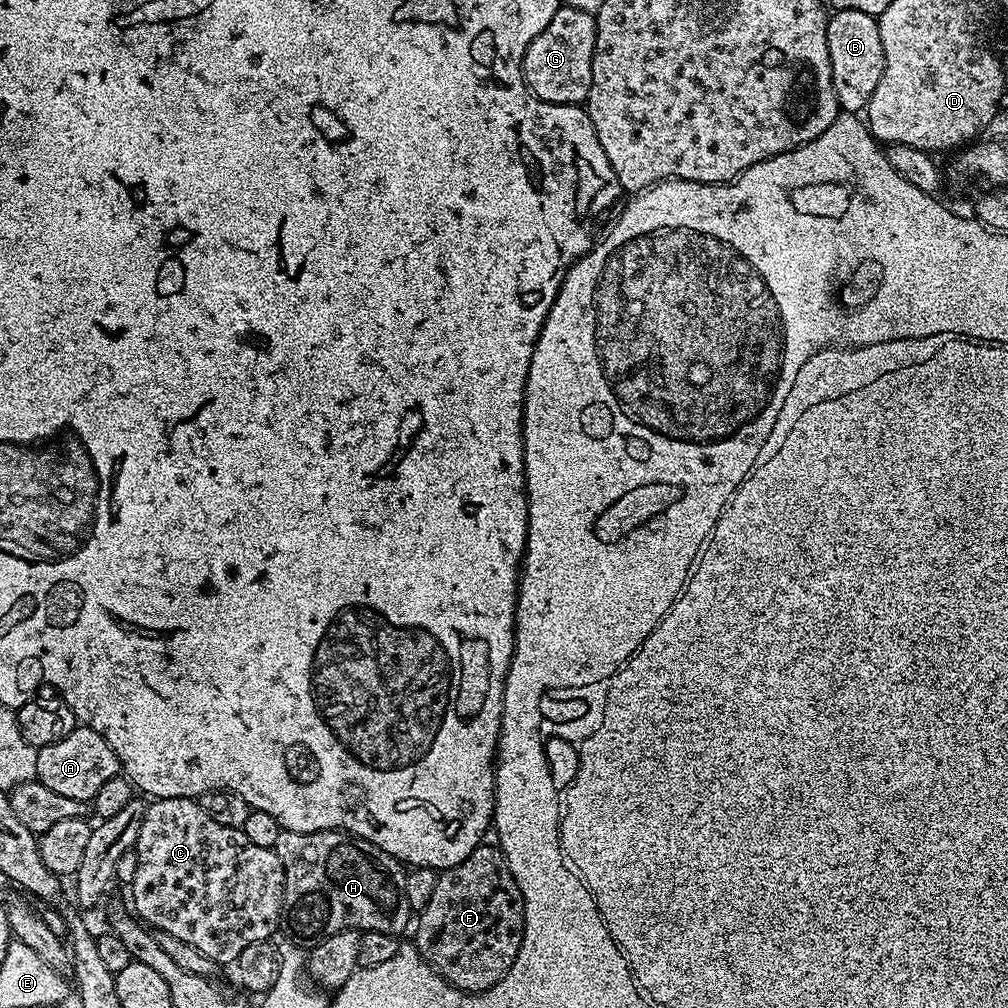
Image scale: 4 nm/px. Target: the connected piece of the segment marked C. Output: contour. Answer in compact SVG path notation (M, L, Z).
M153 799L145 807L140 839L134 850L138 854L138 874L134 874L130 892L135 915L149 929L174 934L174 938L198 946L216 965L235 965L242 950L268 942L280 928L284 871L278 854L266 846L254 846L243 828L214 822L195 799Z

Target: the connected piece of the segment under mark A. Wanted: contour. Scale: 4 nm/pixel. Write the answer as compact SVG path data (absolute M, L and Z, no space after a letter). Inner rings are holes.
M77 726L59 742L50 742L50 746L36 749L36 779L42 782L42 786L50 786L50 790L66 798L90 802L98 794L98 789L120 771L118 758L114 750L110 750L106 738L83 726Z

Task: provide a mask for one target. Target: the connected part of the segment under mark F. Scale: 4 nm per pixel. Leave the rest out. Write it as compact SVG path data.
M482 842L458 866L443 869L437 875L430 902L414 920L415 951L444 981L469 994L490 990L490 986L504 977L524 937L524 899L518 890L518 882L514 882L510 874L504 853L495 843L488 843Z

